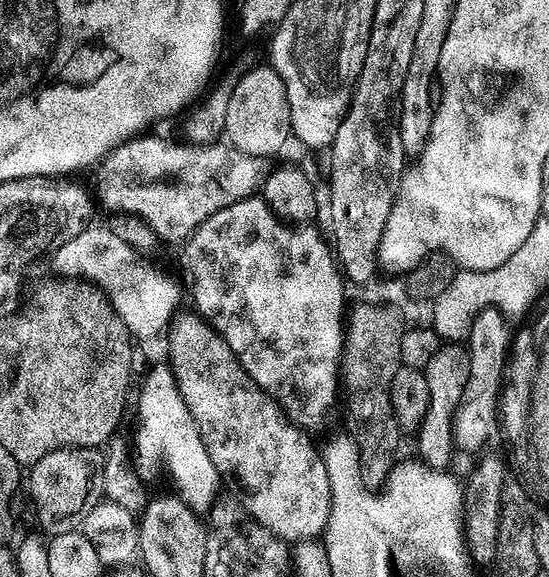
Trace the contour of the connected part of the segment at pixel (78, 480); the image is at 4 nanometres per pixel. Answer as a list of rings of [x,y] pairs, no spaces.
[[[64,447],[55,453],[47,453],[27,471],[27,487],[37,510],[37,519],[46,536],[76,531],[95,505],[106,498],[104,491],[105,458],[95,447]]]

